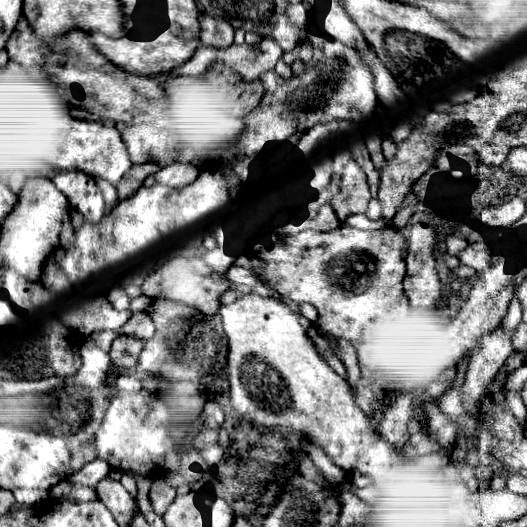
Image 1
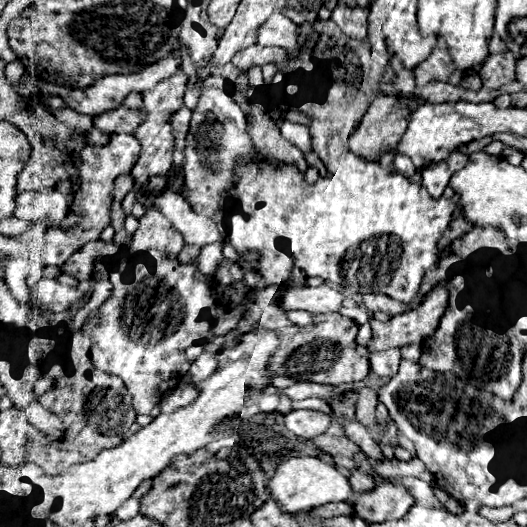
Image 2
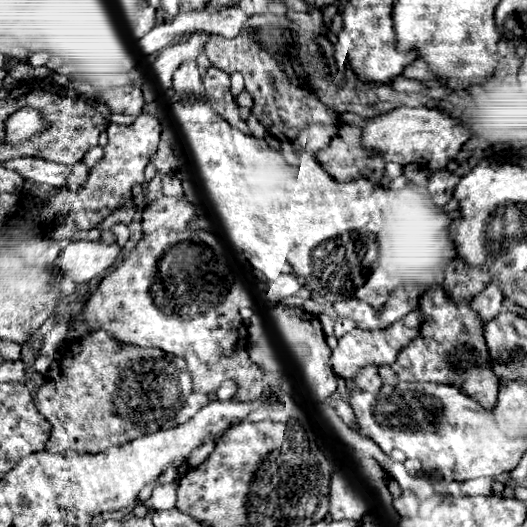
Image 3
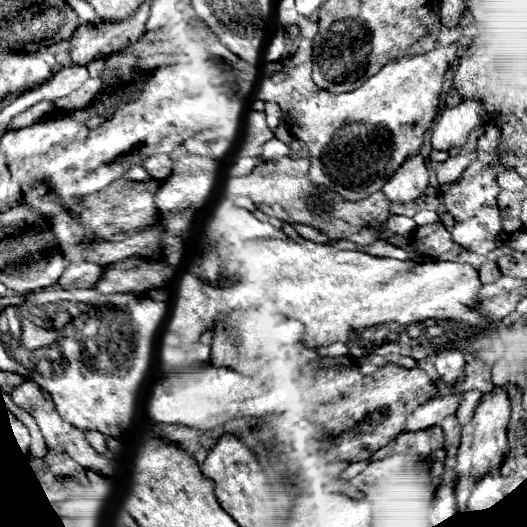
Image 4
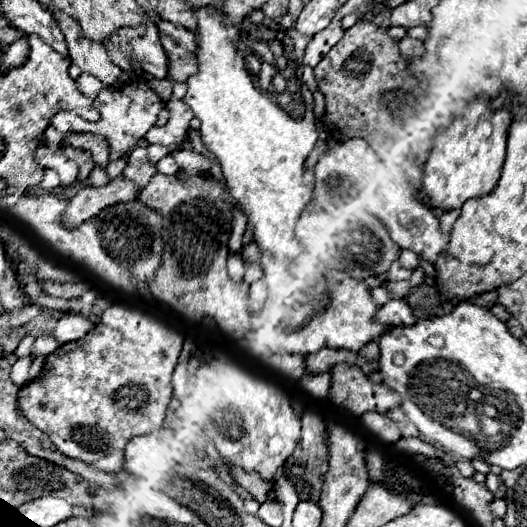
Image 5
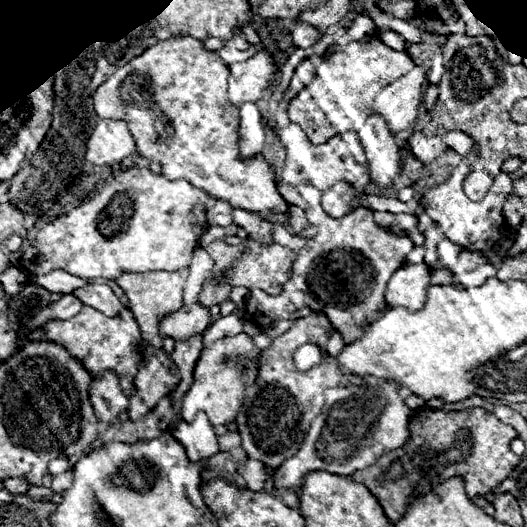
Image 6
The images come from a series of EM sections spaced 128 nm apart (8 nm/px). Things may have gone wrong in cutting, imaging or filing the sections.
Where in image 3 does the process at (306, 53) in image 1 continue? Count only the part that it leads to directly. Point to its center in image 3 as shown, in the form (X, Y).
(288, 76)

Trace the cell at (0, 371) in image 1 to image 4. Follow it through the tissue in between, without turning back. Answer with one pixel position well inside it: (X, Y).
(100, 226)

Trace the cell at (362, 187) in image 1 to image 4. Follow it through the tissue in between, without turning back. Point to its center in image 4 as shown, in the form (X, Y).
(405, 185)

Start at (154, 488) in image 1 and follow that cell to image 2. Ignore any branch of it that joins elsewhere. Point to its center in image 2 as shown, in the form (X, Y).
(360, 481)

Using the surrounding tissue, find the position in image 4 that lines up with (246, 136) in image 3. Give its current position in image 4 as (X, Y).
(340, 340)

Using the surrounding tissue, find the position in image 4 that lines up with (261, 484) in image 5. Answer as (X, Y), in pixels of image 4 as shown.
(107, 82)

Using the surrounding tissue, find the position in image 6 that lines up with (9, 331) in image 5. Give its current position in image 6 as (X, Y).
(257, 33)

